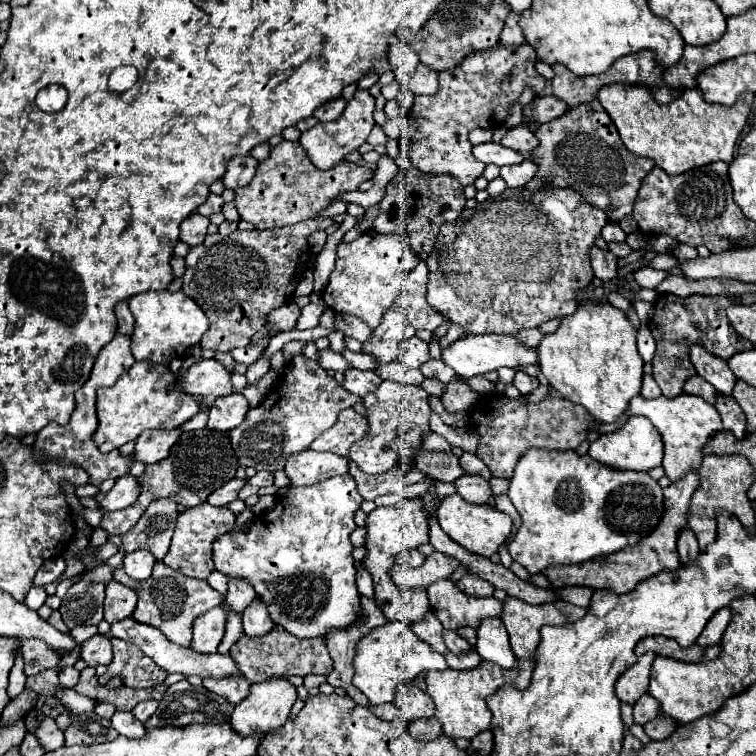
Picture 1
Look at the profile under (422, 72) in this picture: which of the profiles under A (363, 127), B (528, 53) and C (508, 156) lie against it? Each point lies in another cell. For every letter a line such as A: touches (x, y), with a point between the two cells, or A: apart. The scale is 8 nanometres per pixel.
A: apart
B: touches (435, 92)
C: apart

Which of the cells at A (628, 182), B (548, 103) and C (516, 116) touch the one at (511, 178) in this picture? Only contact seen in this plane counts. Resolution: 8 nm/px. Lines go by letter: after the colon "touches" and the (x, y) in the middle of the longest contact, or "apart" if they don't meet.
A: touches (537, 166)
B: apart
C: apart

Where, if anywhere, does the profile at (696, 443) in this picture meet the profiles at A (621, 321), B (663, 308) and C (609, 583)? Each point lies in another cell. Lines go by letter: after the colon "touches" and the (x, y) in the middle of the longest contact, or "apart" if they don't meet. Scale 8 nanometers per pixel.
A: touches (630, 401)
B: touches (671, 397)
C: touches (683, 477)

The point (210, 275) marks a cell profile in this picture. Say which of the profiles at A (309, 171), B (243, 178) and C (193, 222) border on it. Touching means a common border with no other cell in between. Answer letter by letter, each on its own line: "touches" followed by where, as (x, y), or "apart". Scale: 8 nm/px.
A: touches (287, 225)
B: apart
C: touches (201, 242)

